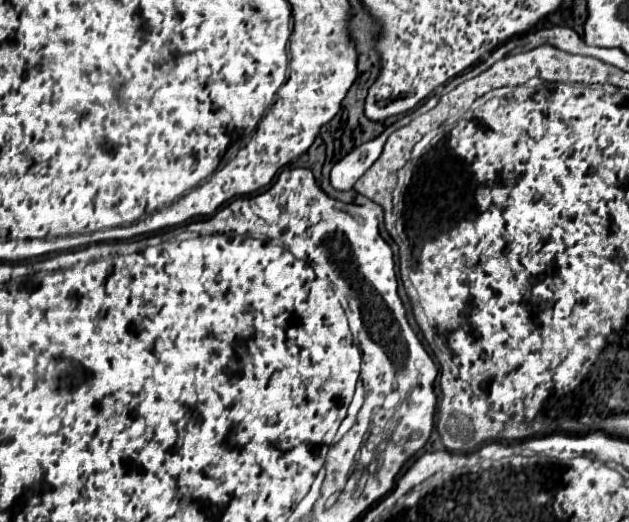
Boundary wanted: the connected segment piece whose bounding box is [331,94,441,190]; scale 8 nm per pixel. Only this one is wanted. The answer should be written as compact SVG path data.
M435 94L425 106L417 108L415 112L403 116L399 122L391 124L391 126L389 126L383 134L379 134L375 140L365 142L365 144L357 146L355 150L351 150L343 160L339 160L339 162L333 166L333 170L331 170L331 186L333 186L335 190L351 190L353 184L363 176L363 172L379 158L379 154L381 154L381 150L383 150L383 144L385 144L387 136L389 136L391 132L395 132L397 128L405 126L407 122L411 122L415 116L419 116L419 114L431 110L431 108L437 104L439 96L441 96L441 94Z

